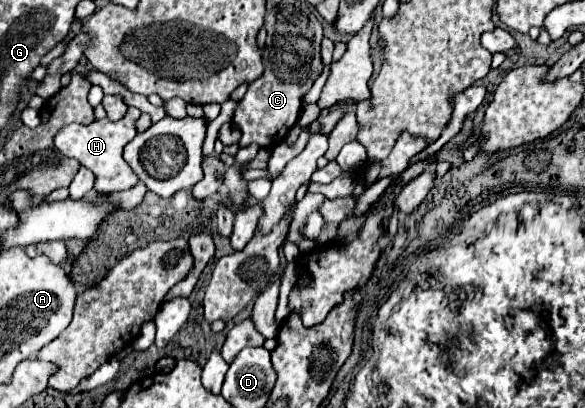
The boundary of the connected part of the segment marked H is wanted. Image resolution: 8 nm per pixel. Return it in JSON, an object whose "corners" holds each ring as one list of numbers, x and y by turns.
{"corners":[[127,107,127,113,119,119,119,121,111,121,111,119,99,119,93,121,89,125,77,125,71,123,67,127,63,127,57,137,55,137,55,147,67,155,77,159,81,165,85,165,87,169,93,171,95,175,95,191,101,193,115,193,115,191,125,191,131,189,133,185,137,185,137,175,133,173,133,169,129,167,129,163,123,159,123,149,125,145,137,135,137,127,135,121,139,119,141,111,137,107]]}

